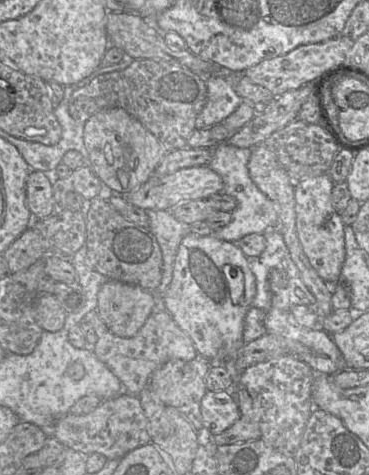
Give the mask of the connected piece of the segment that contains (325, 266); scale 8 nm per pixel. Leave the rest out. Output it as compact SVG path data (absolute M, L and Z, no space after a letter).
M324 173L295 182L294 185L297 236L312 267L331 286L339 282L346 257L345 225L331 198L334 184L330 176Z

